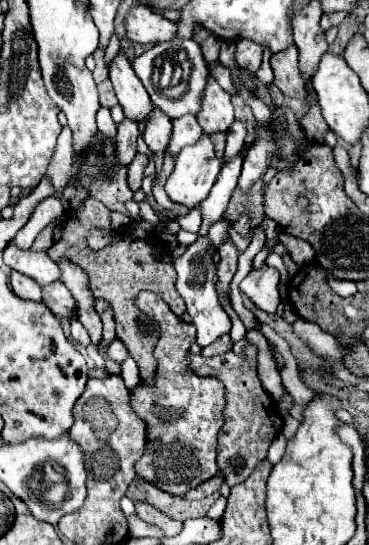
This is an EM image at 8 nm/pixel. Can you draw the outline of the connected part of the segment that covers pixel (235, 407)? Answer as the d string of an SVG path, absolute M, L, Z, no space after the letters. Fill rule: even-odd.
M249 344L243 348L243 354L237 356L235 352L225 352L221 356L203 358L201 354L187 354L189 368L197 376L215 376L225 384L227 390L227 418L223 428L219 430L219 446L217 446L217 464L219 472L229 486L245 482L253 468L267 456L267 448L271 446L273 438L281 432L283 418L275 400L263 390L257 378L257 348Z

